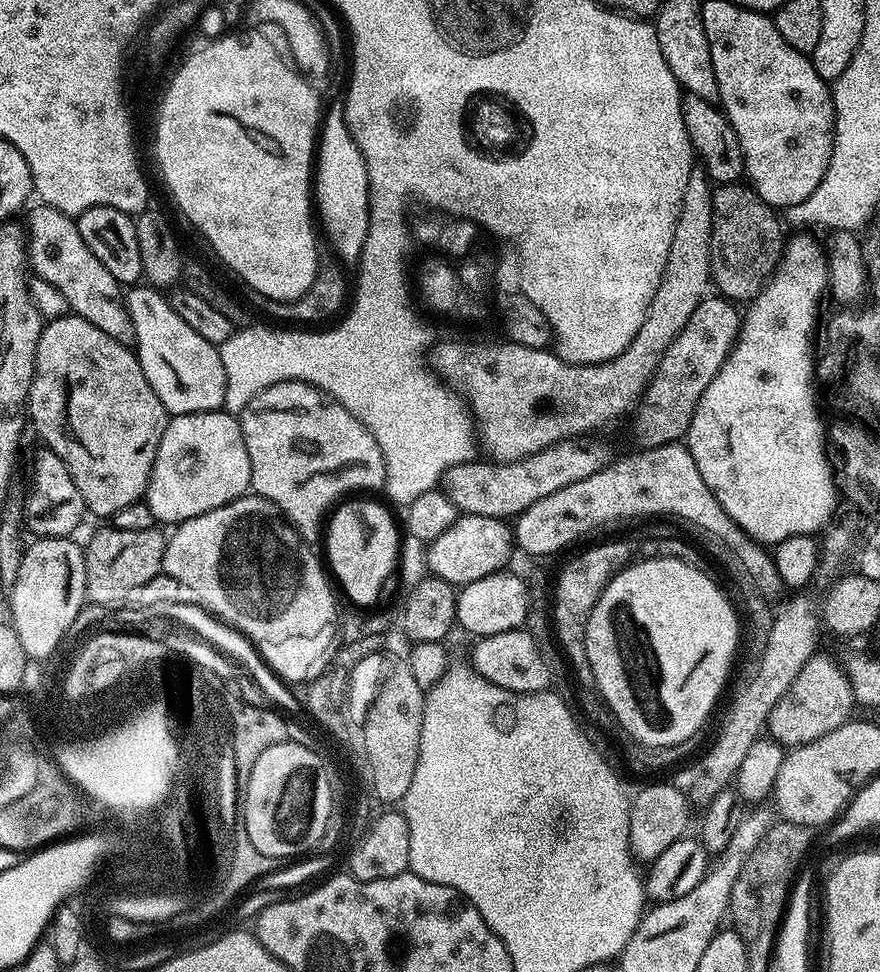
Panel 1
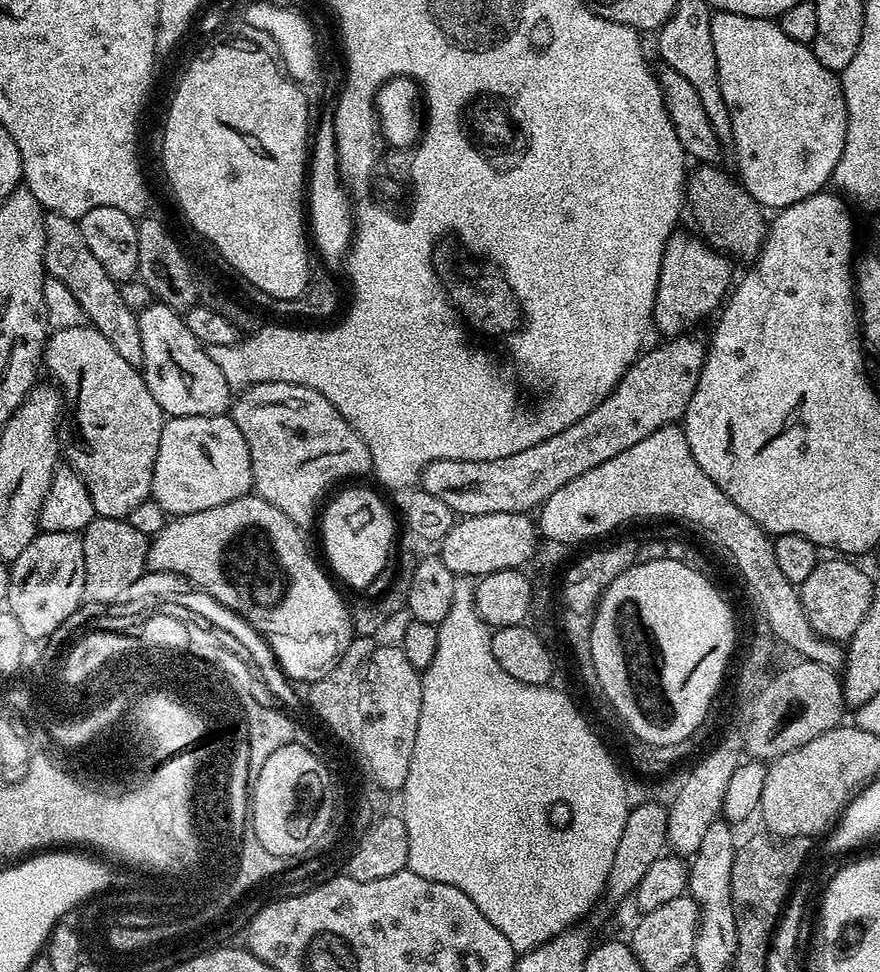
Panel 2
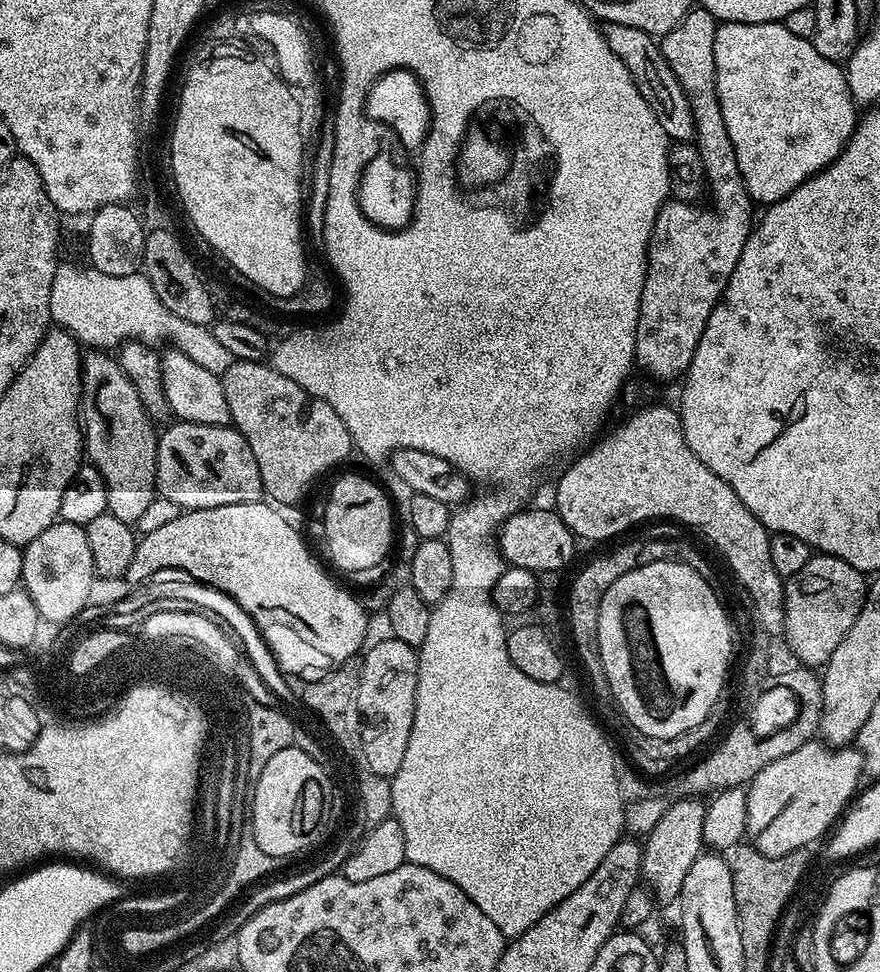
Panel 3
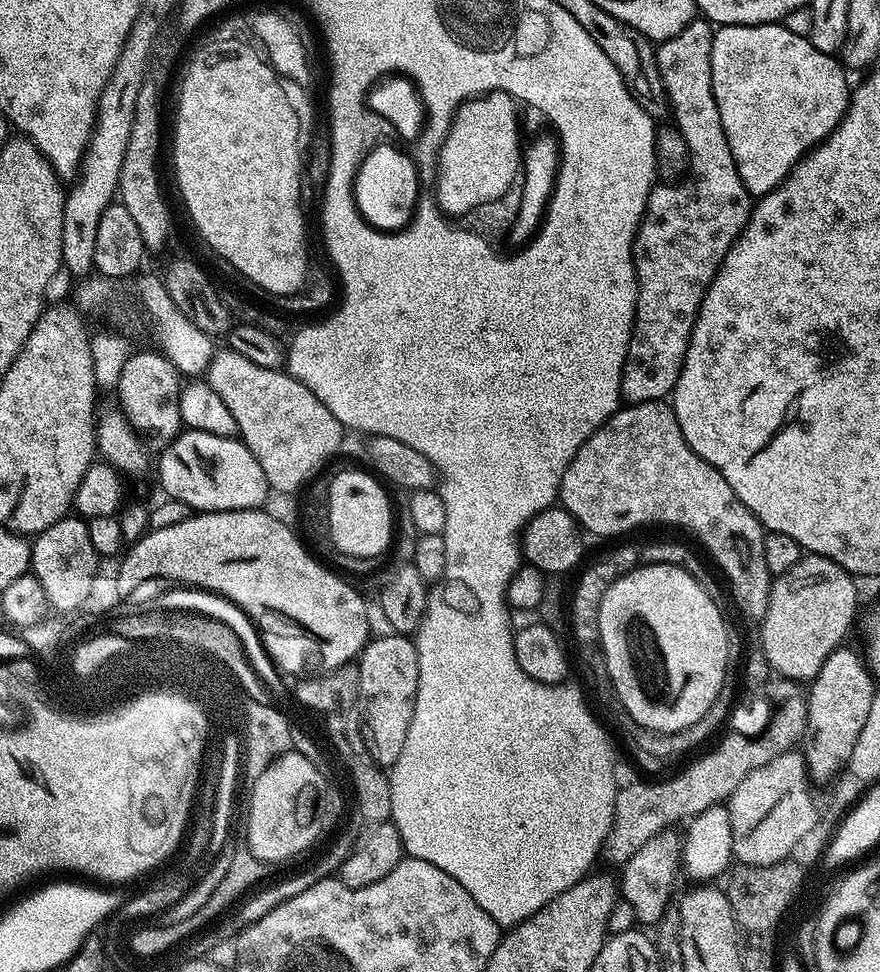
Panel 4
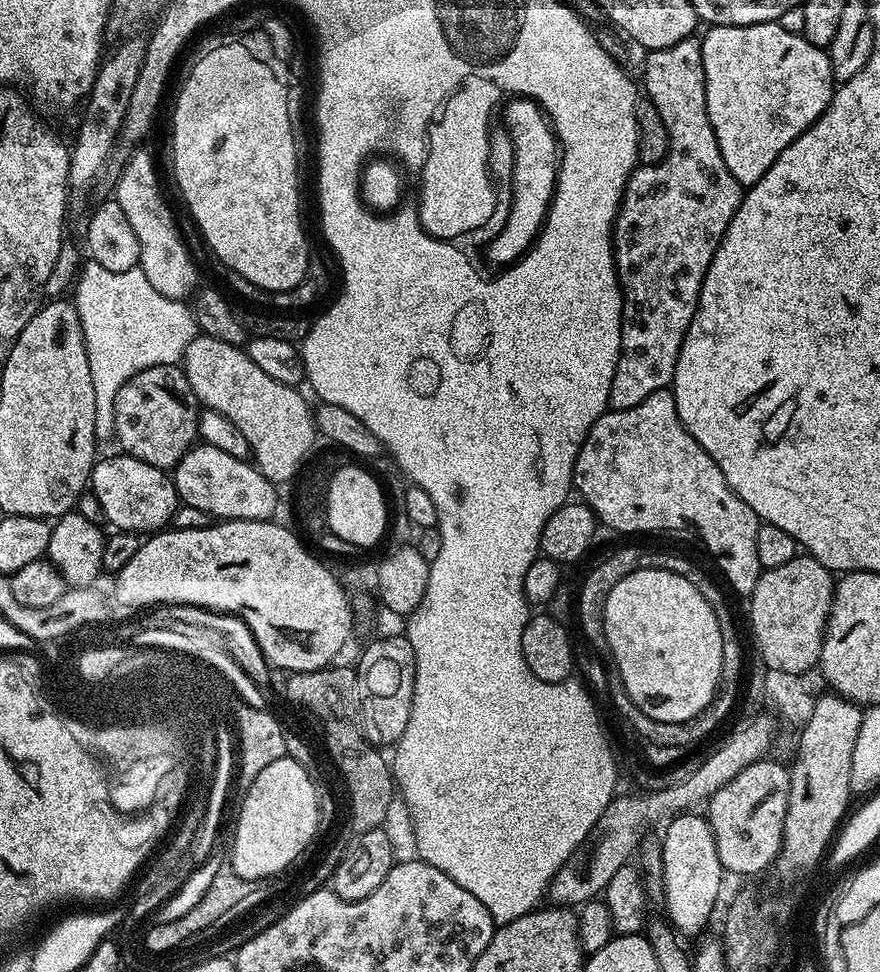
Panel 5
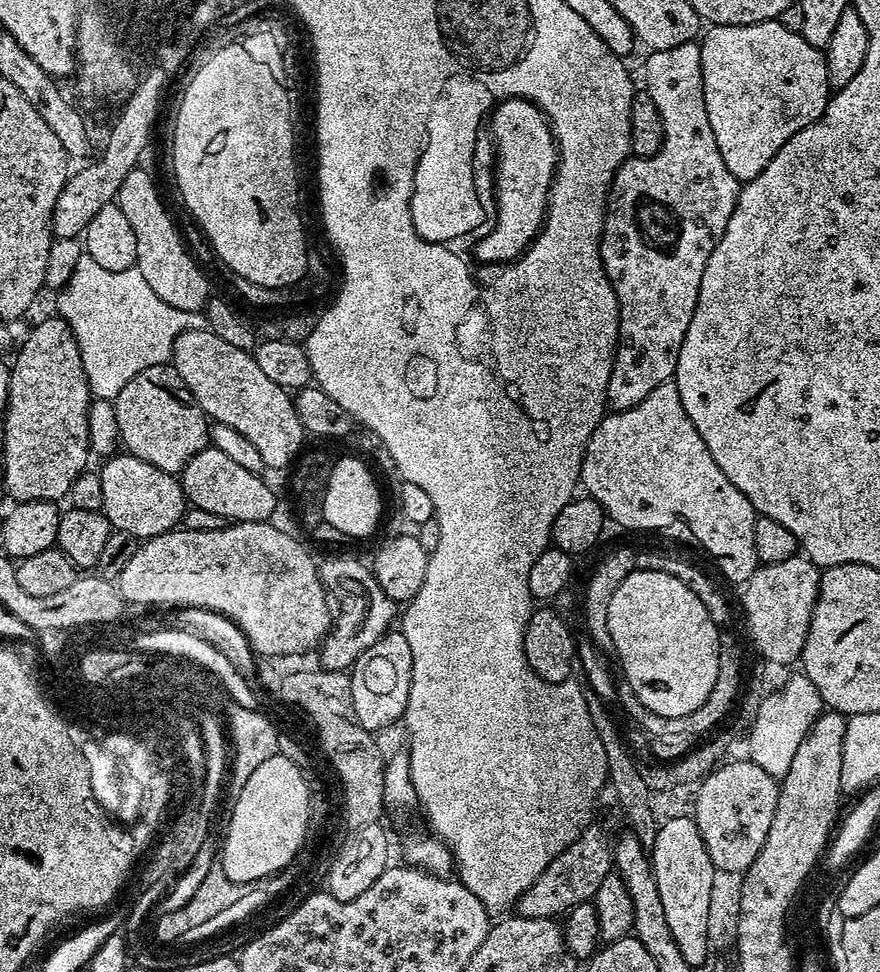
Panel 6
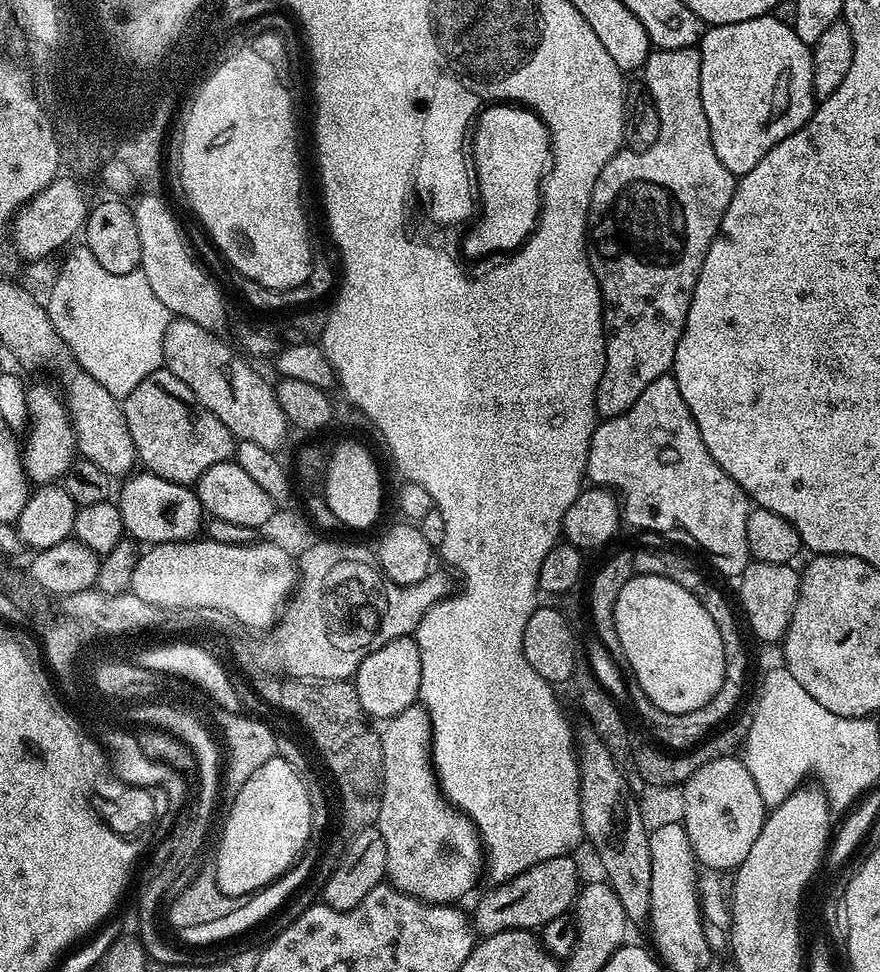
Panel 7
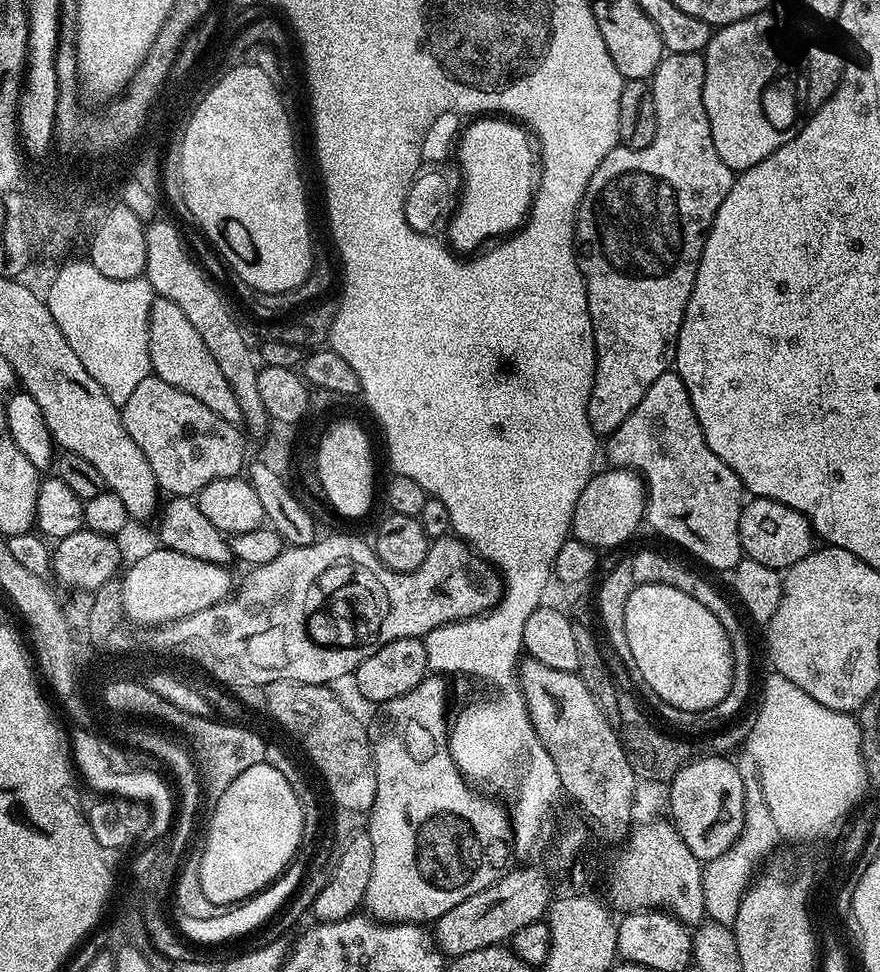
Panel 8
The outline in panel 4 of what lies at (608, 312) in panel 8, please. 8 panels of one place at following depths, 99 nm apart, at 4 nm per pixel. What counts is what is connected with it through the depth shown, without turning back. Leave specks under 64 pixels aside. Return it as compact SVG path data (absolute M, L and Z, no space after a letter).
M697 18L689 22L682 34L674 34L674 38L663 41L656 48L656 65L668 95L670 116L674 121L674 127L680 131L682 138L686 138L690 175L683 182L657 183L648 195L648 205L640 218L640 227L636 229L632 257L640 293L636 299L636 323L632 326L628 357L624 360L624 375L620 378L620 394L628 404L641 404L671 397L672 389L678 382L678 374L682 370L690 334L694 330L696 312L700 308L708 284L716 277L716 272L726 258L730 246L738 239L740 231L746 226L752 213L754 197L746 190L738 174L738 166L734 166L734 154L730 154L730 142L726 142L726 134L722 130L718 102L714 102L713 35L713 25L703 18Z

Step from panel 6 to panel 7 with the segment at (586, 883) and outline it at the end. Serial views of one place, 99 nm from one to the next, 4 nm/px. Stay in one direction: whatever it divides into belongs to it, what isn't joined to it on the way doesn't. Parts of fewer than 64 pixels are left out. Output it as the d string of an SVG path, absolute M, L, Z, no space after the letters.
M567 855L538 862L538 866L530 866L530 870L510 878L506 883L489 887L489 892L470 912L473 929L481 937L493 936L511 928L539 930L554 918L565 915L575 905L576 894L582 887L580 872L572 859L571 855Z

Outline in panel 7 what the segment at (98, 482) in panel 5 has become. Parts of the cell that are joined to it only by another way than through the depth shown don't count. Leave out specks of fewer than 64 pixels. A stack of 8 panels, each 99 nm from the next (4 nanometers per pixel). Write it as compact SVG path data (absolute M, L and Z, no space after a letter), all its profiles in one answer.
M147 470L129 475L121 484L124 485L120 488L118 507L125 533L131 539L137 542L145 540L145 545L151 546L190 540L201 535L205 527L206 513L189 485L175 484L166 478L158 478Z

